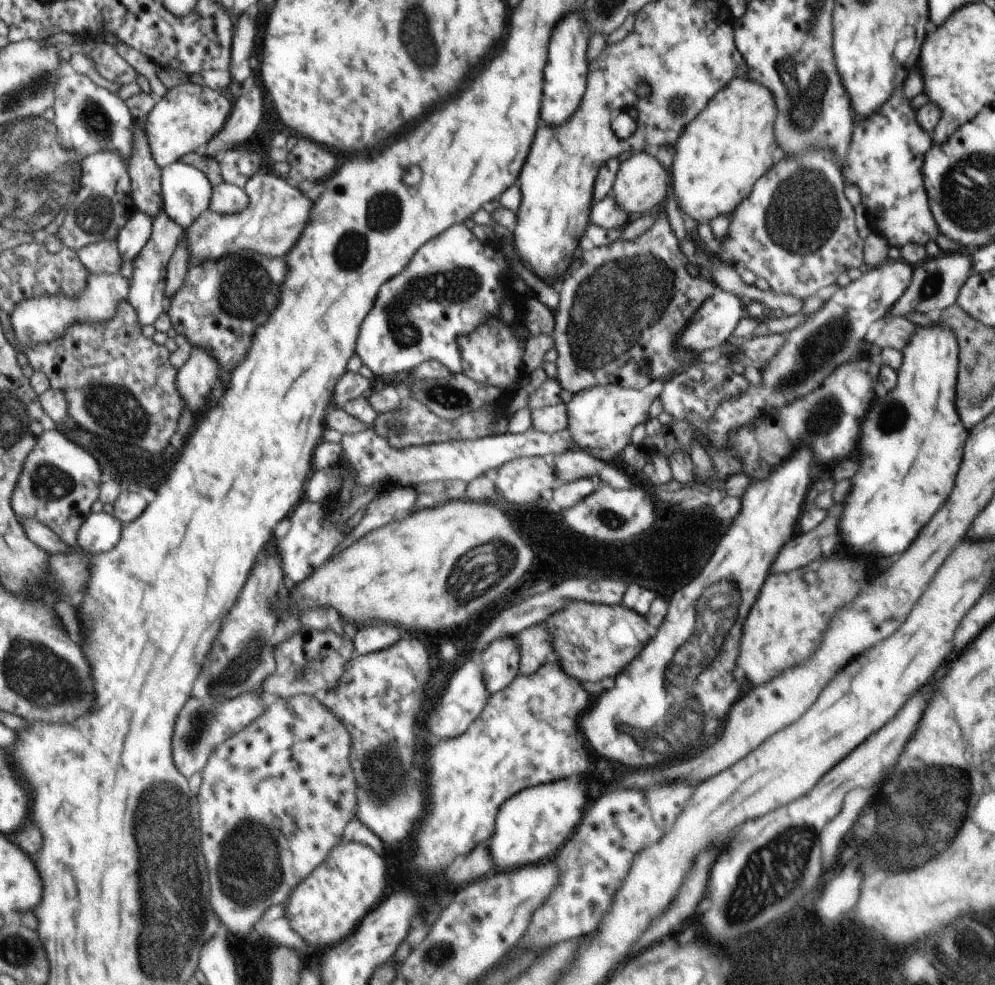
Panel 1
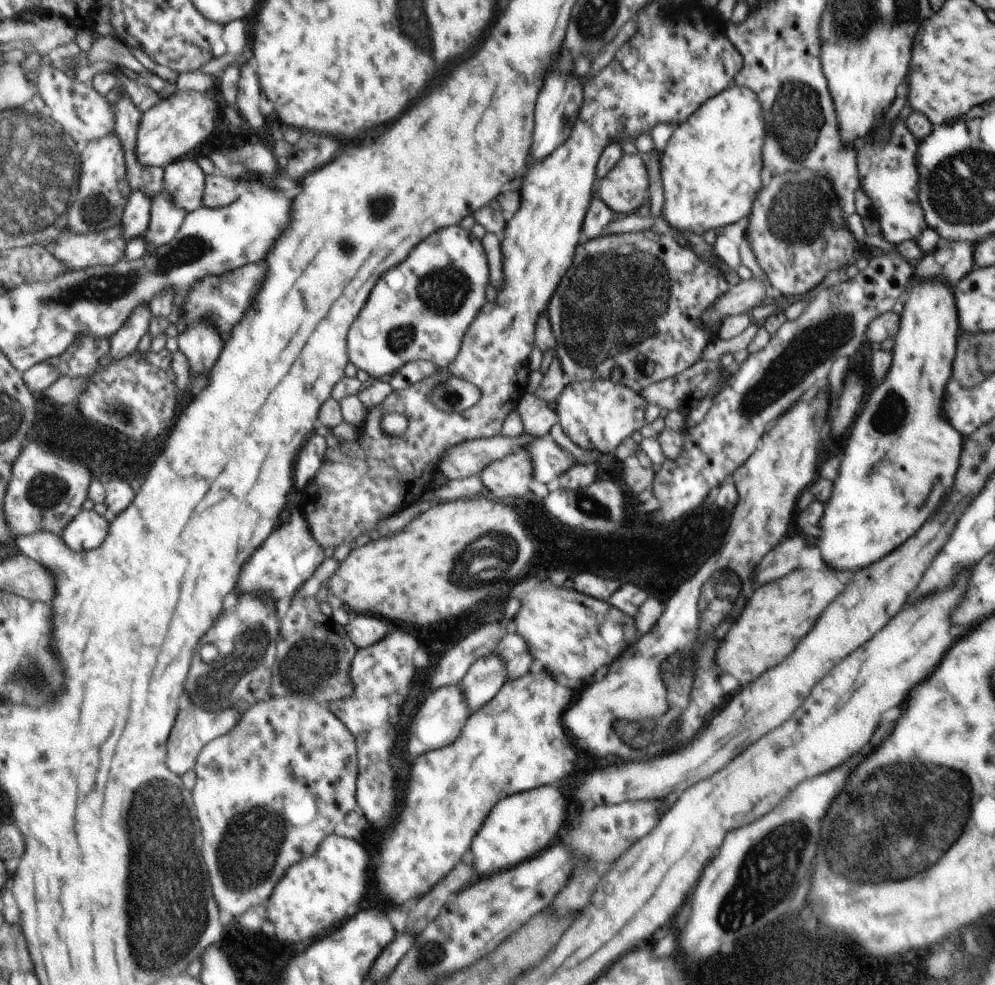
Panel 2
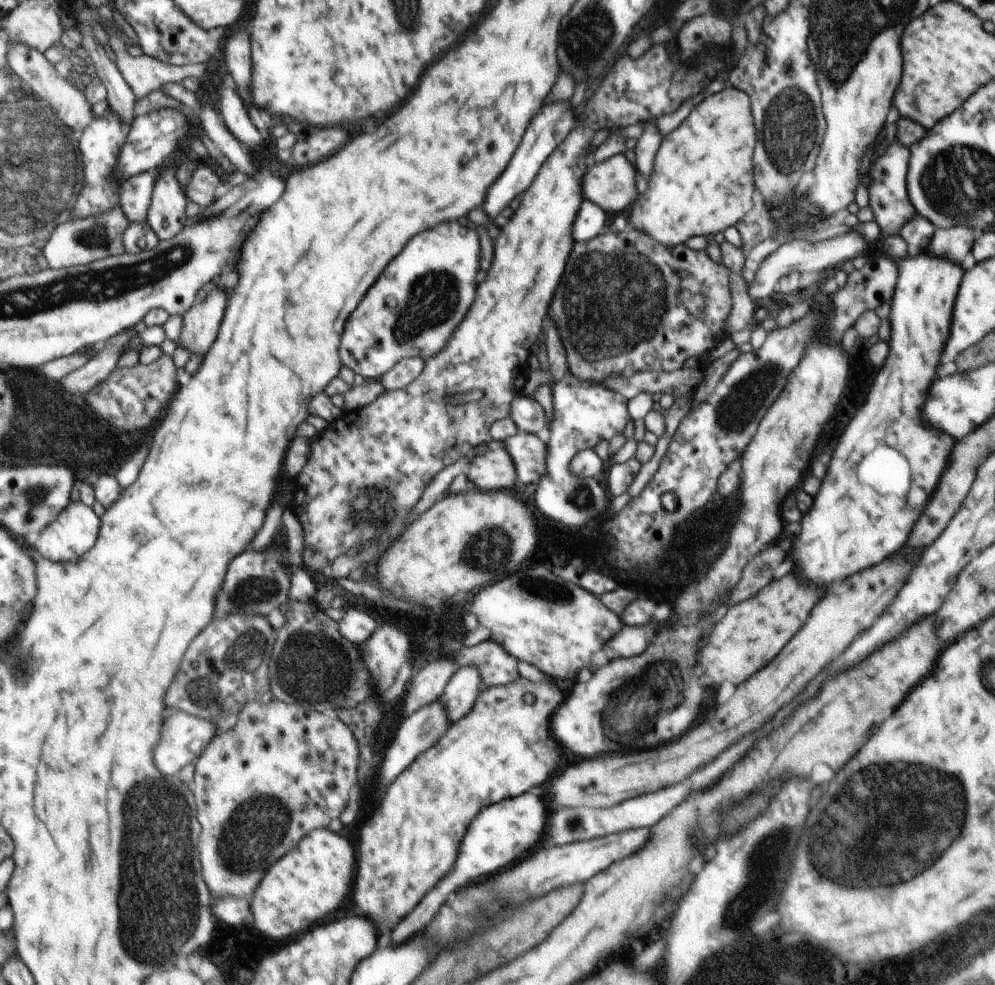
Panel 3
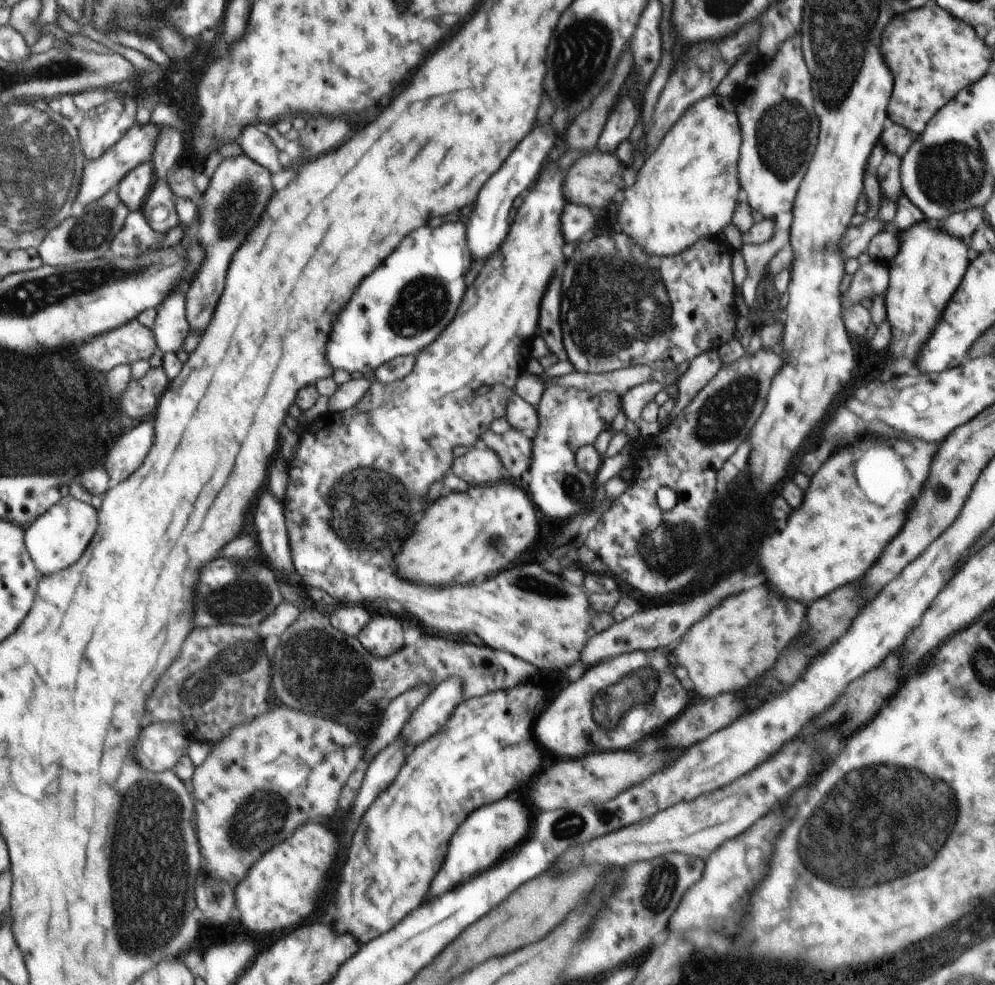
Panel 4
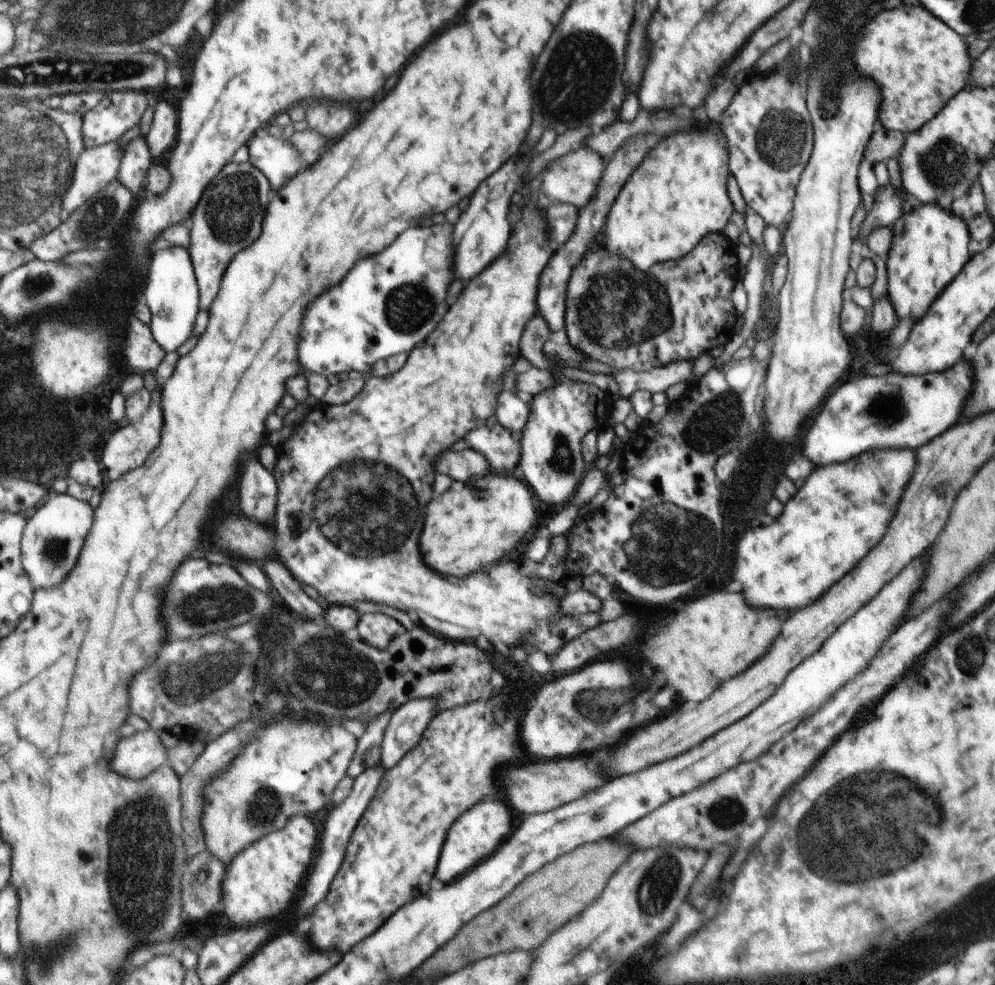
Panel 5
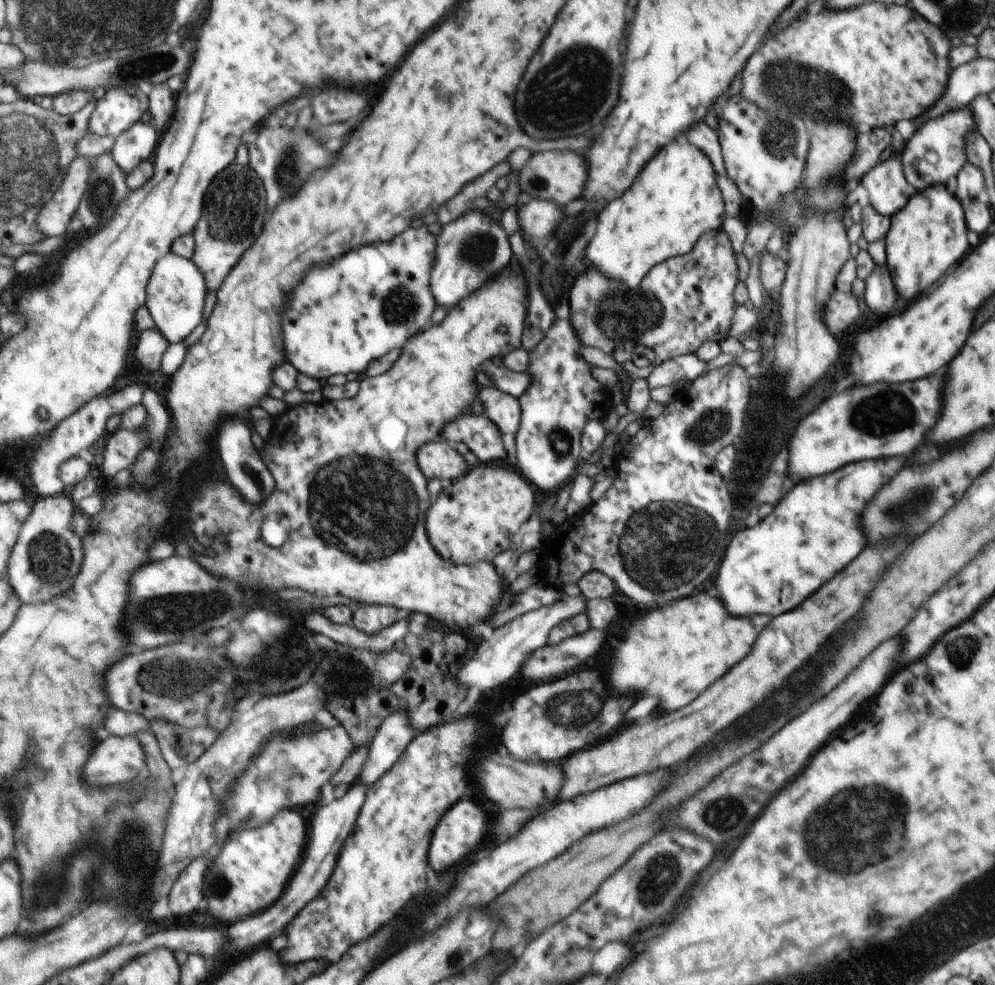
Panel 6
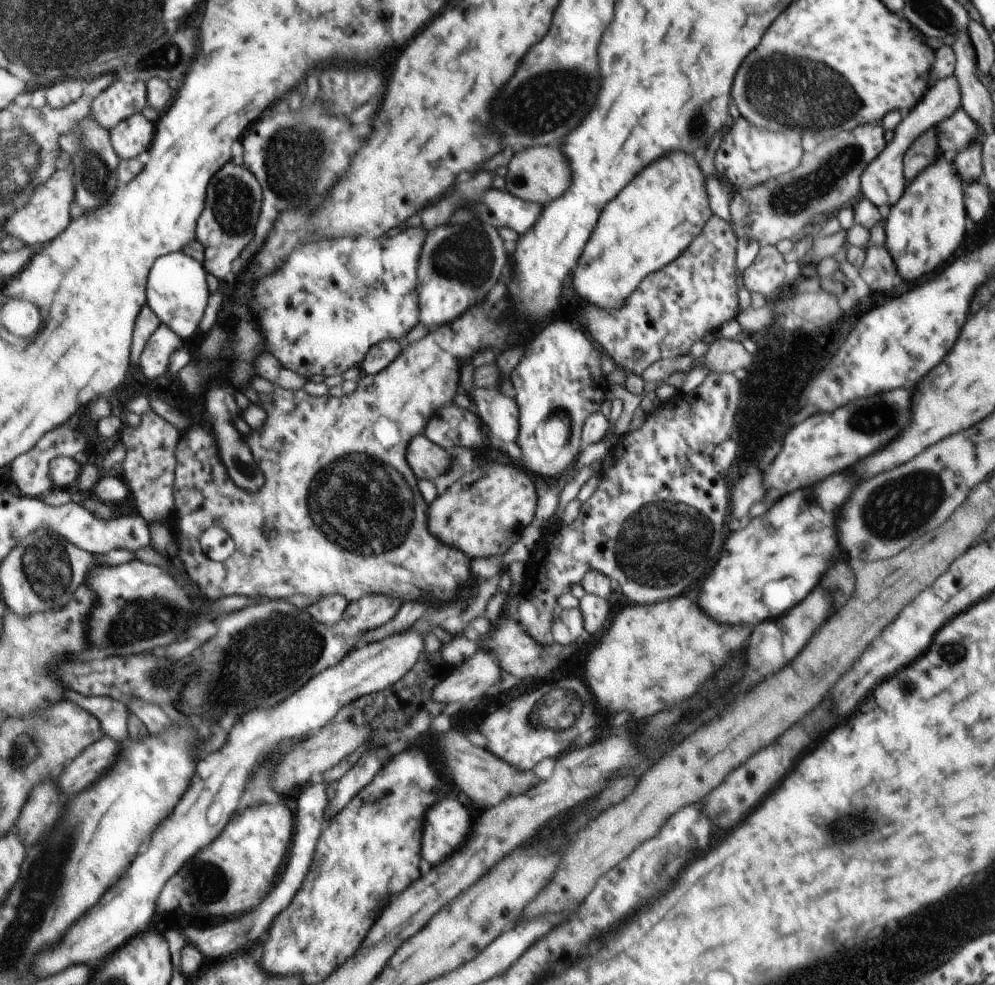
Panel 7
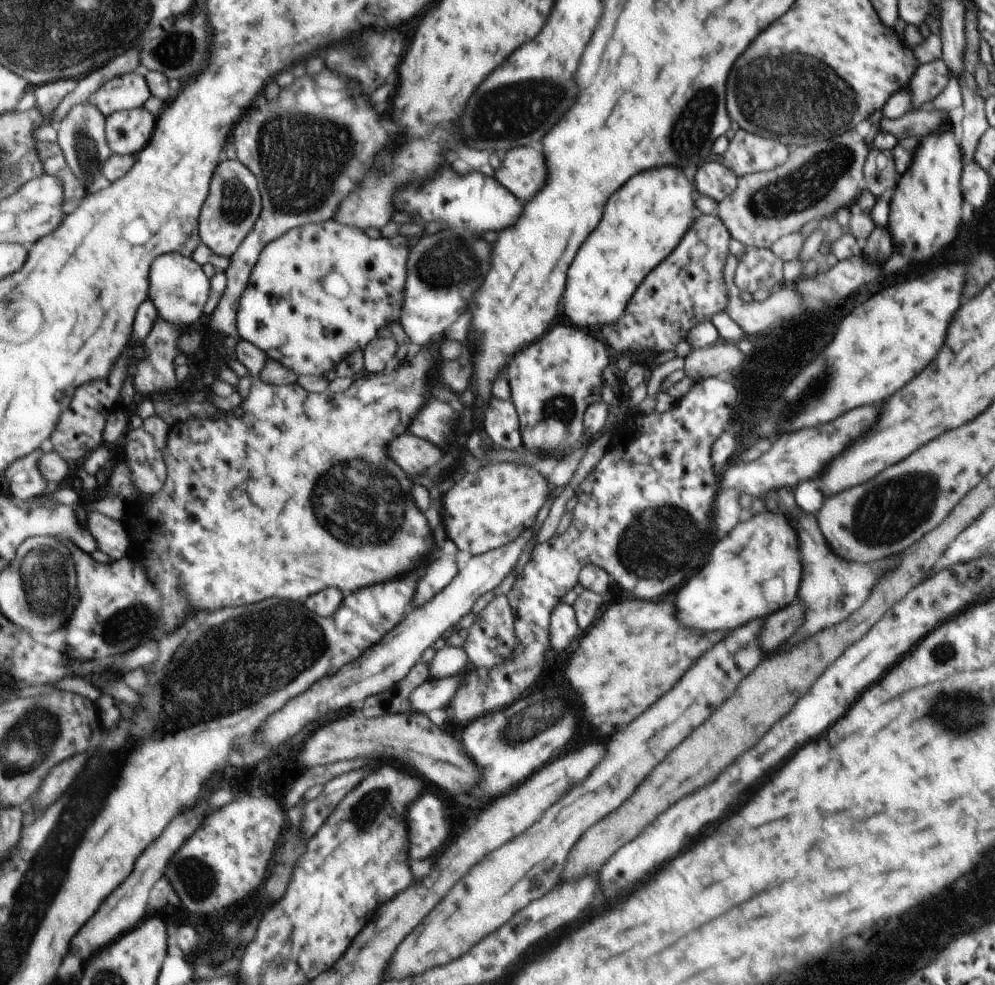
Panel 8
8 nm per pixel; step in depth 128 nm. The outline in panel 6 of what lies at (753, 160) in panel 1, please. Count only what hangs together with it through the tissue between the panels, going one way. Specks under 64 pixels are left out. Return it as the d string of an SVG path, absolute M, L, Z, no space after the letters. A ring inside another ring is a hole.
M683 136L667 144L667 148L639 172L639 180L597 214L595 232L585 248L589 268L603 272L609 280L621 280L627 288L637 288L652 266L687 254L706 231L721 228L725 220L713 176L707 156Z

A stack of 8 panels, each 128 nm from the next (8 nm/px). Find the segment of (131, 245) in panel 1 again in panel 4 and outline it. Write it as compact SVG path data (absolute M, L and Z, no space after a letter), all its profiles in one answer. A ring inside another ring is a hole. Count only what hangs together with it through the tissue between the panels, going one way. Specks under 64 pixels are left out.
M153 163L141 164L118 184L116 191L130 211L141 211L153 188Z

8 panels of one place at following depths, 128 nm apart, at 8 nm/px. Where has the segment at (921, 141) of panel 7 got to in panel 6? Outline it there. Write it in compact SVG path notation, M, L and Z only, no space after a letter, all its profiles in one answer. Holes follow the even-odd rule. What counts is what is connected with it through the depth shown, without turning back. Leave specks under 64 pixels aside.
M963 106L963 110L949 112L945 116L939 116L931 120L931 124L919 126L913 136L905 142L903 148L903 176L916 191L926 191L931 184L944 184L949 176L955 178L955 172L966 166L966 141L971 132L977 132L978 124L975 121L974 110Z

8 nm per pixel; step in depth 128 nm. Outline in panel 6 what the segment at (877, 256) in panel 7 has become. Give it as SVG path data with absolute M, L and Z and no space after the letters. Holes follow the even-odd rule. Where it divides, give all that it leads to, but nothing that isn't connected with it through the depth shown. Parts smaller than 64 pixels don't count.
M875 266L874 271L865 277L863 284L865 284L863 298L865 298L867 308L877 314L887 314L893 308L895 296L897 296L887 268Z

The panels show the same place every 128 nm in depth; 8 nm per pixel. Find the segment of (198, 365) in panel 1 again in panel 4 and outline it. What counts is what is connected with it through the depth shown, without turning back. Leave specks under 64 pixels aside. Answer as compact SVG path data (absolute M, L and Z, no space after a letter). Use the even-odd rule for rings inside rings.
M245 154L239 158L227 158L210 179L208 189L203 192L204 205L197 211L200 223L198 242L207 252L207 260L203 262L203 268L199 268L199 276L187 292L187 316L191 333L202 335L210 327L213 312L225 288L225 276L231 260L253 232L253 228L259 224L269 200L273 198L273 192L275 190L269 170Z

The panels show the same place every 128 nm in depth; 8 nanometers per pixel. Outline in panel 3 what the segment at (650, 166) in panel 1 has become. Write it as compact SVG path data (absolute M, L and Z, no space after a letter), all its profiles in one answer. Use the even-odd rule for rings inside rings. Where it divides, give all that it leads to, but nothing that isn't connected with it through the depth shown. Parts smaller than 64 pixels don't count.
M623 153L611 156L603 162L591 164L587 180L583 180L583 196L589 202L599 204L603 212L617 216L619 210L630 208L635 198L635 170L625 160Z

